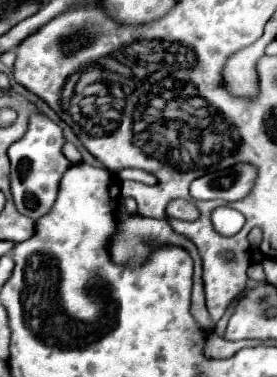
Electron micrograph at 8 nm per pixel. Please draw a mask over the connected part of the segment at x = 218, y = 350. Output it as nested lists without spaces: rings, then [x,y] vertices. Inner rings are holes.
[[[214,333],[209,336],[209,342],[207,342],[207,356],[209,358],[230,358],[241,348],[253,347],[260,344],[258,340],[239,340],[239,341],[228,341],[223,336],[215,336]]]

